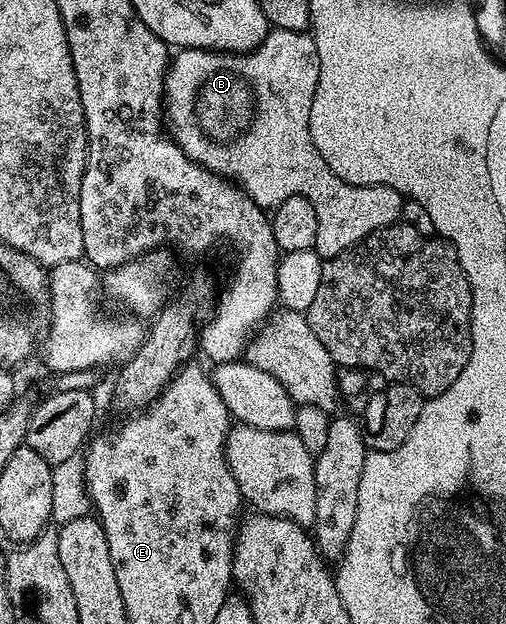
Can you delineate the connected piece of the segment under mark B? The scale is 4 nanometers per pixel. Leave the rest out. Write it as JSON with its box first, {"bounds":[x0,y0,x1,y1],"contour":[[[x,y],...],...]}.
{"bounds":[164,29,404,260],"contour":[[[271,29],[267,33],[266,39],[258,47],[245,54],[228,54],[225,50],[188,50],[182,48],[173,55],[166,72],[164,118],[168,123],[169,133],[174,141],[191,160],[199,162],[205,170],[219,174],[223,180],[229,180],[231,183],[237,184],[263,210],[273,211],[274,207],[278,206],[288,196],[304,196],[308,200],[308,204],[312,204],[312,208],[316,208],[316,244],[314,250],[325,260],[335,258],[350,246],[364,241],[372,232],[399,221],[402,217],[404,195],[396,192],[396,188],[388,188],[387,186],[348,184],[344,180],[340,180],[340,176],[336,176],[336,172],[332,172],[332,168],[328,168],[324,156],[320,156],[320,152],[316,152],[316,144],[312,144],[312,136],[310,135],[310,113],[312,112],[312,96],[316,96],[316,84],[319,76],[320,56],[314,43],[314,35],[310,32]]]}

